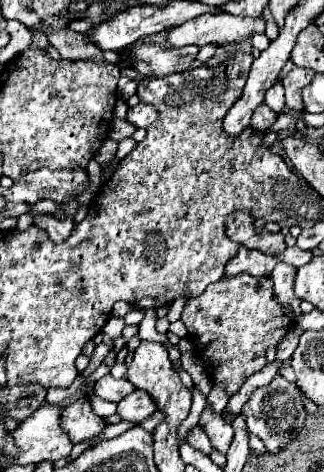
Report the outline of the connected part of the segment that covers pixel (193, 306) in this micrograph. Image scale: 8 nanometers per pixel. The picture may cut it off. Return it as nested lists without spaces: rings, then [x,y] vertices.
[[[238,274],[238,276],[224,276],[220,282],[214,282],[200,294],[200,298],[192,298],[186,302],[182,318],[188,330],[188,338],[194,344],[194,354],[206,364],[206,370],[210,372],[212,384],[224,388],[230,396],[240,390],[244,380],[252,376],[254,372],[260,372],[268,362],[266,362],[266,350],[276,348],[282,338],[288,334],[292,320],[284,312],[284,308],[276,302],[272,294],[272,280],[268,276],[248,276],[248,274]]]

